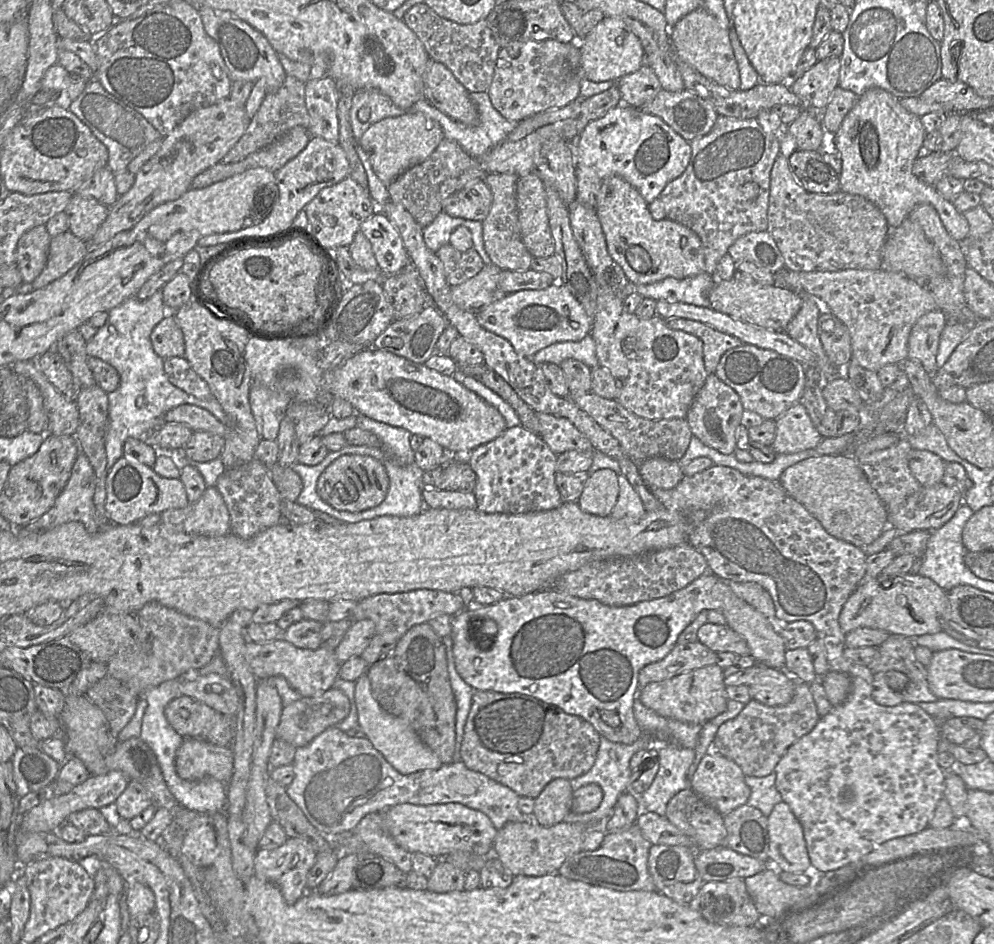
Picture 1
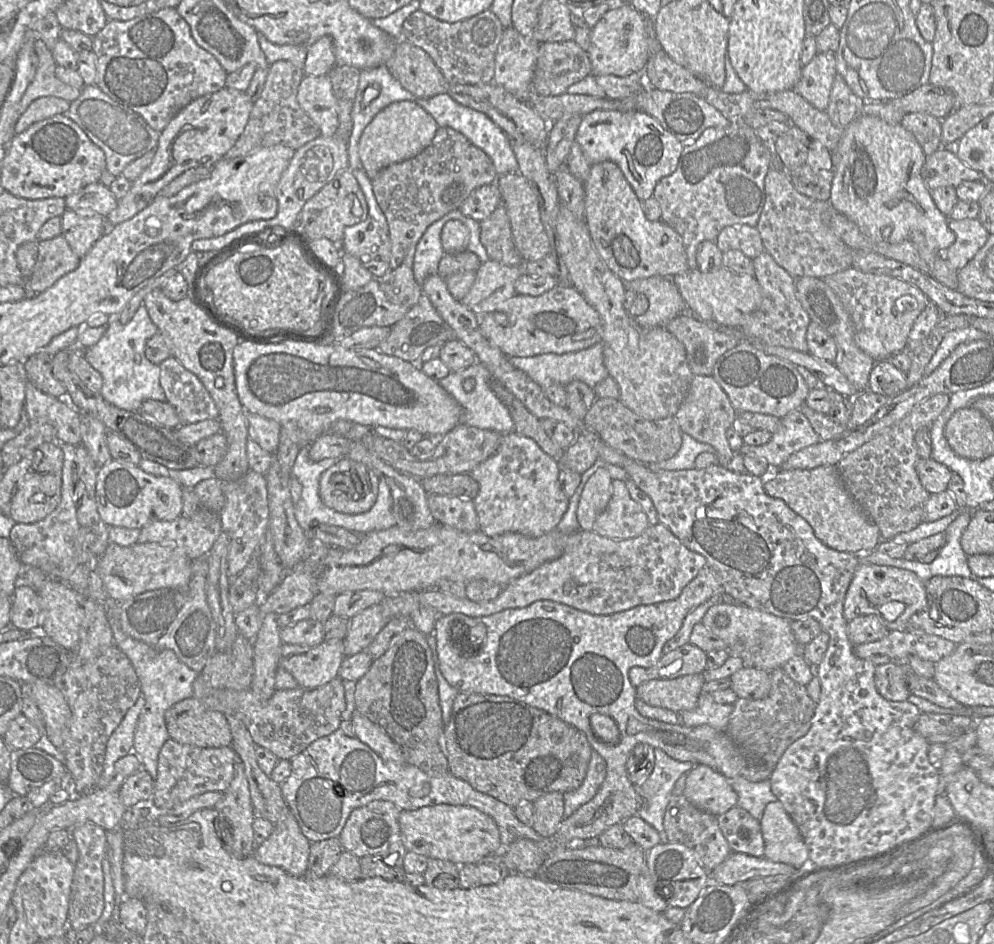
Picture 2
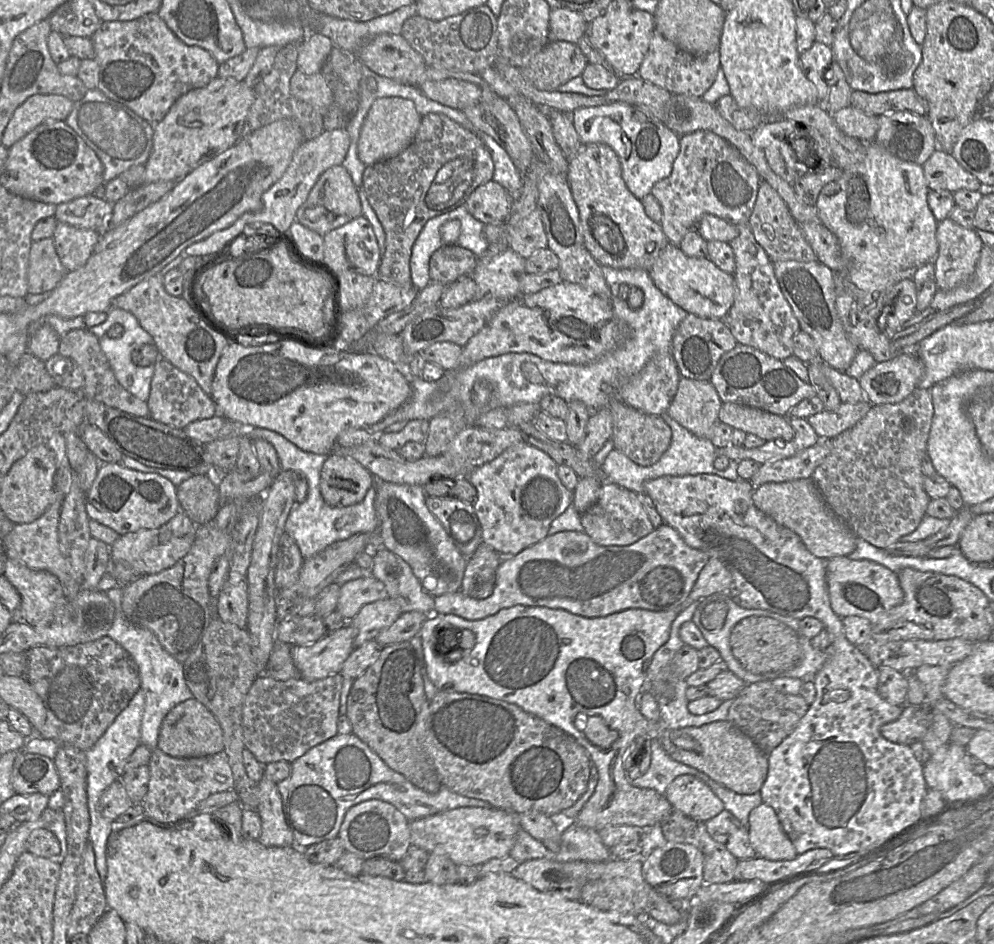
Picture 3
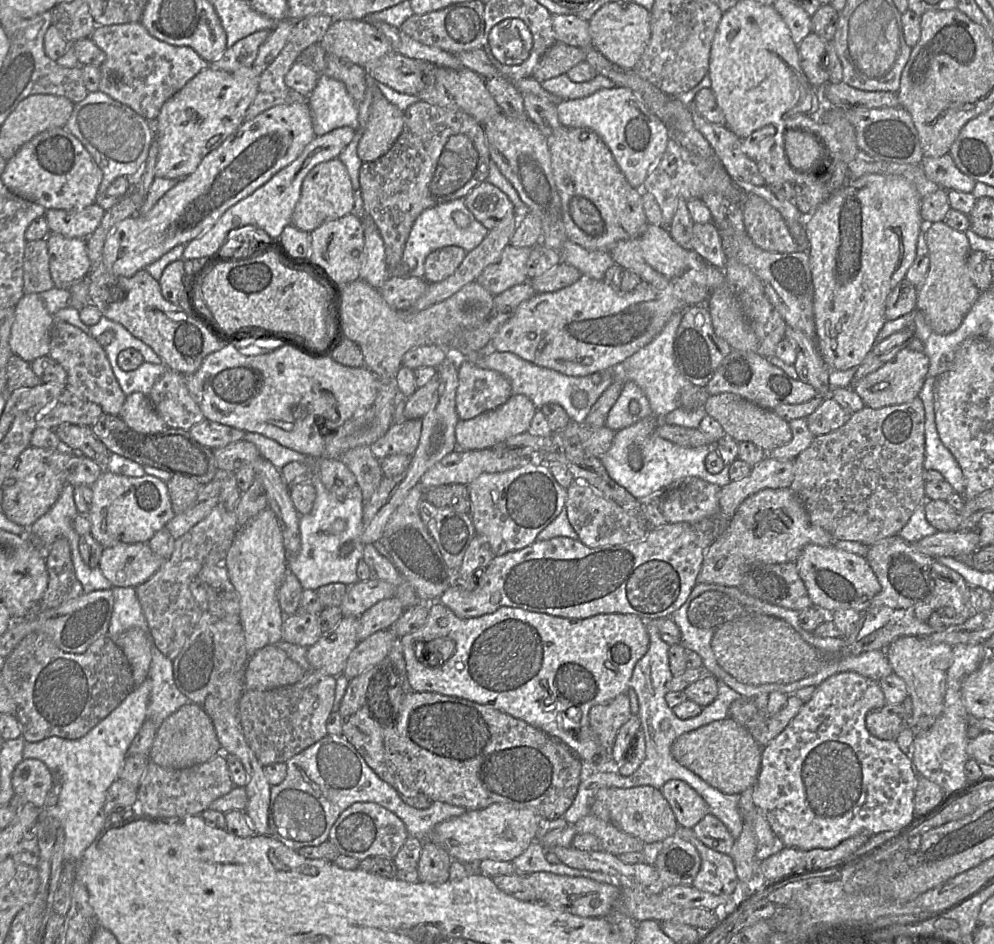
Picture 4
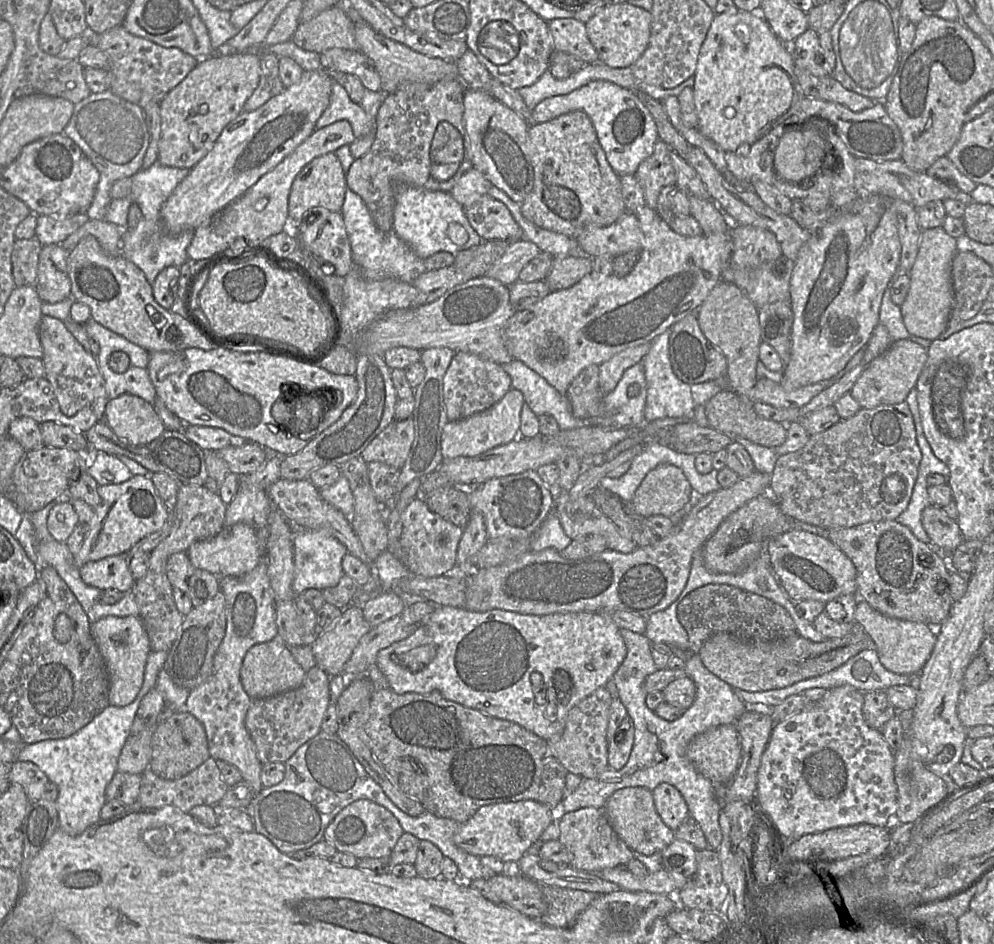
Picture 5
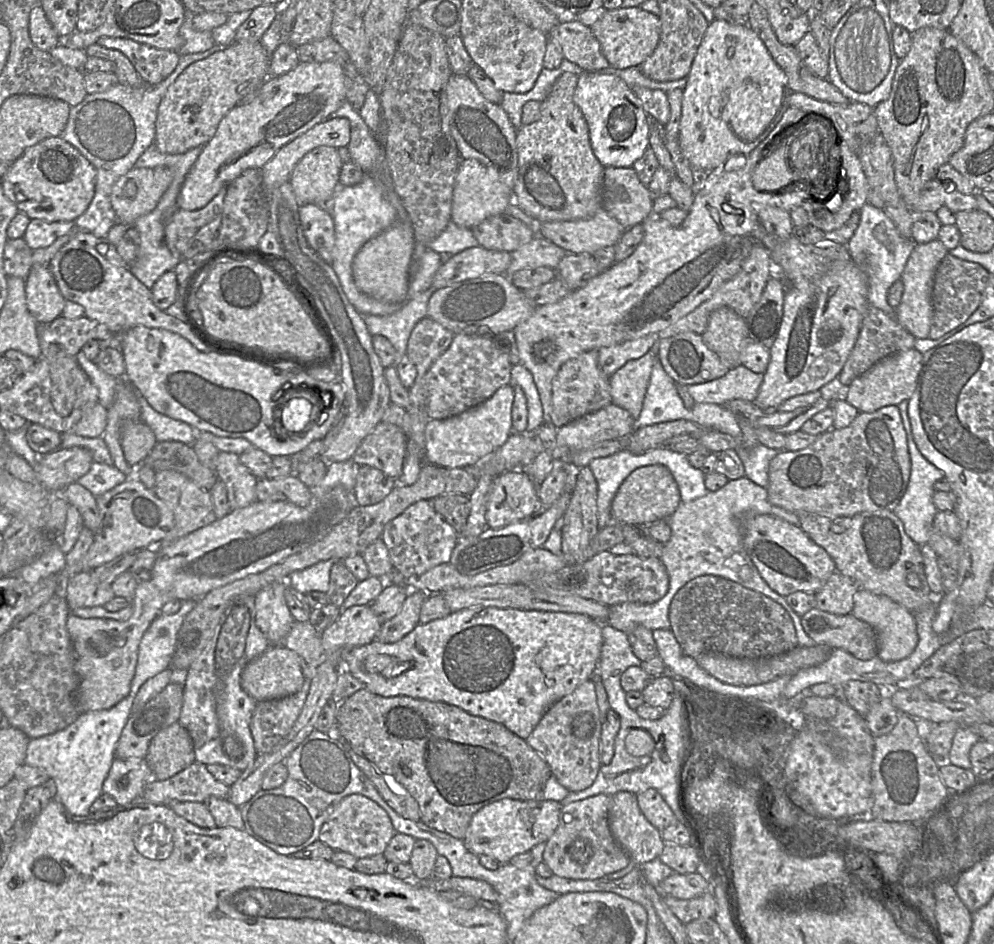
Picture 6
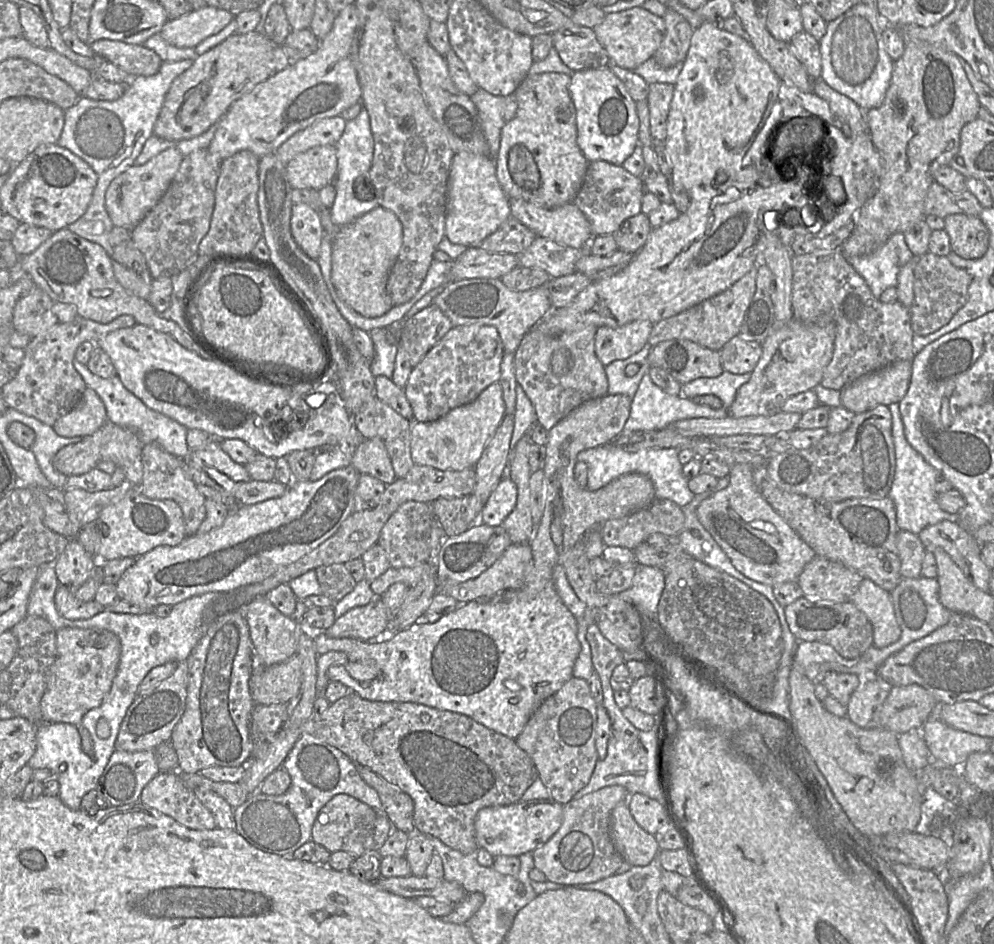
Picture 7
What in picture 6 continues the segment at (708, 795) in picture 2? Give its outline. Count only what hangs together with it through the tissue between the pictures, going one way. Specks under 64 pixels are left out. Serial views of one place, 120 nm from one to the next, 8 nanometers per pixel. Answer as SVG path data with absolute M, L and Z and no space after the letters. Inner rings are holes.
M647 789L636 797L641 812L658 830L661 831L678 820L664 798L655 789Z

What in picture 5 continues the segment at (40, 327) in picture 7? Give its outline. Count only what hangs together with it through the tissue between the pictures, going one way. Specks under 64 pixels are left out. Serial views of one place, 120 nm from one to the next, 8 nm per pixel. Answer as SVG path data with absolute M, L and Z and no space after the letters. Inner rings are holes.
M61 244L43 246L35 285L42 302L57 303L71 297L71 281L67 271L68 255L69 250Z

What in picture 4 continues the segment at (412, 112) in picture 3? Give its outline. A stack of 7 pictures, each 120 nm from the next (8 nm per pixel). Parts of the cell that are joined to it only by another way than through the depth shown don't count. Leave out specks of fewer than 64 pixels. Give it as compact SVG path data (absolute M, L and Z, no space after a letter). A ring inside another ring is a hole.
M375 80L375 91L367 126L357 146L362 162L372 162L385 155L403 130L404 112L390 103Z

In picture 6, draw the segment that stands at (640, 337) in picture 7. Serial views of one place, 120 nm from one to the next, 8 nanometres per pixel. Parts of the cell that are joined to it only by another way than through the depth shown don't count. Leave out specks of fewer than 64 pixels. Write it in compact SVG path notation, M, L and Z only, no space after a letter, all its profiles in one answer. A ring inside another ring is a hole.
M649 334L614 346L602 347L598 349L599 367L610 378L628 361L645 355L658 339L658 334Z

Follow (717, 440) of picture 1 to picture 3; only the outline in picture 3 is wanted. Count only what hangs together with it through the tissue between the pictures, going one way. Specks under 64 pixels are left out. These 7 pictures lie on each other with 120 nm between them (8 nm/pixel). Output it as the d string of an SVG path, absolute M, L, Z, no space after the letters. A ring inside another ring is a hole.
M681 377L667 413L691 433L711 441L722 404L710 380Z

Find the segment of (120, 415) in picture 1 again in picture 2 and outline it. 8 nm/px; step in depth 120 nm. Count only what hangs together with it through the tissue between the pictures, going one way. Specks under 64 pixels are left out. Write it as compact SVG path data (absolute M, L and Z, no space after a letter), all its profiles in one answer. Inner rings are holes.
M141 304L132 319L125 325L119 321L119 314L108 315L108 323L99 327L84 325L77 336L77 346L84 349L87 361L101 373L102 397L118 408L140 412L146 400L165 401L165 392L160 385L160 366L145 356L148 339L158 332L146 307Z

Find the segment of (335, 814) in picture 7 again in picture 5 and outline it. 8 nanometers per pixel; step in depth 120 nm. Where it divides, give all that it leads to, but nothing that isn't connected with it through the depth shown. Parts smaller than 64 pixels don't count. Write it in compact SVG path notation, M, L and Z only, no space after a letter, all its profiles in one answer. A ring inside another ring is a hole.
M358 799L344 807L329 823L323 840L338 852L350 853L357 859L389 857L404 833L400 823L385 807L367 799Z

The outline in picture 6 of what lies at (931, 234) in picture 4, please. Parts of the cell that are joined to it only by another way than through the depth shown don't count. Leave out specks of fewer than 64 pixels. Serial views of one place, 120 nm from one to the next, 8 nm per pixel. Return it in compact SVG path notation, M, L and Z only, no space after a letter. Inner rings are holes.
M935 239L927 243L916 244L911 252L900 280L903 282L904 289L901 301L896 308L896 319L915 339L929 338L929 331L932 323L932 288L935 271L948 254L947 248L939 240Z

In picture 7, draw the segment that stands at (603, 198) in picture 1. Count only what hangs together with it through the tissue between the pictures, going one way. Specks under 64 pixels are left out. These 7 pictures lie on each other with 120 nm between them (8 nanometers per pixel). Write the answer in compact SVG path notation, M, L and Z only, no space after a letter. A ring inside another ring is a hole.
M557 72L536 75L528 74L512 94L517 102L517 111L515 116L507 121L502 128L499 150L494 158L497 180L509 199L521 199L544 208L554 208L571 203L581 188L589 161L585 158L577 144L576 109L568 90L570 79L570 75Z

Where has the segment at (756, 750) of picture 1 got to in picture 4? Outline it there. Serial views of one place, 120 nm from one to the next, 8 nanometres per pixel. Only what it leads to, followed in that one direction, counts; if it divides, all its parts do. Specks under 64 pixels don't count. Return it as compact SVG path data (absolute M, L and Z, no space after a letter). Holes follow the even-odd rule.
M789 695L785 705L773 716L760 713L753 699L740 697L729 708L729 717L745 727L755 741L765 747L778 736L798 714L803 702L795 695Z

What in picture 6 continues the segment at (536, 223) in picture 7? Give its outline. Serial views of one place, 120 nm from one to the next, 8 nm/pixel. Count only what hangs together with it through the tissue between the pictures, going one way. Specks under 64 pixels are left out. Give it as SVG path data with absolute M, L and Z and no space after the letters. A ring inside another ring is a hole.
M603 209L586 219L571 221L541 222L538 236L541 236L566 253L593 254L595 251L615 246L625 228Z

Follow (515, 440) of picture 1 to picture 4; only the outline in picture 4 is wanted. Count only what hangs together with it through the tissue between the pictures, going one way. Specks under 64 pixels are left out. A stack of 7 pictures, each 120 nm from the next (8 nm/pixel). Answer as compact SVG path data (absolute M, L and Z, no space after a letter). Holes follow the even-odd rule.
M535 460L508 471L483 473L467 488L476 534L487 539L494 556L535 543L537 535L563 510L567 499L567 490L557 483L548 465Z

